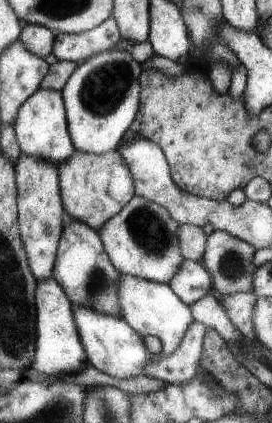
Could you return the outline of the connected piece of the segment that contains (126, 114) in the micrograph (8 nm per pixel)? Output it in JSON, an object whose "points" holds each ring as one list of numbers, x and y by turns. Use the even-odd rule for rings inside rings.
{"points":[[114,50,114,52,105,51,93,55,87,61,81,62,72,72,62,92,72,143,77,150,98,155,119,149,128,130,134,125,142,105,142,84,139,78,143,75,143,70,141,64,132,58,129,50]]}

